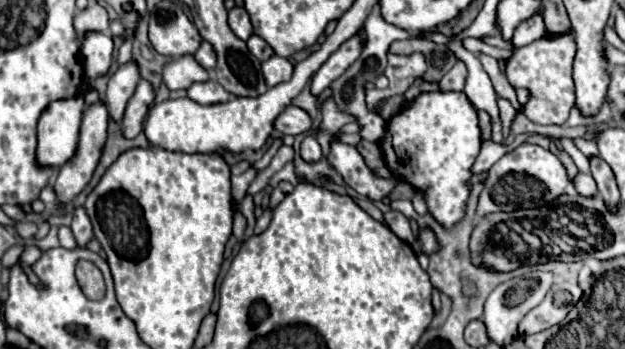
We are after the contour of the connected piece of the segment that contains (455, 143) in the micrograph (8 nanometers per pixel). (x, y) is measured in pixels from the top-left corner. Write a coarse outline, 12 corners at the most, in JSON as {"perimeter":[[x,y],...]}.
{"perimeter":[[463,92],[405,102],[387,166],[453,226],[481,150]]}

